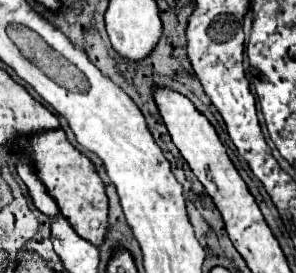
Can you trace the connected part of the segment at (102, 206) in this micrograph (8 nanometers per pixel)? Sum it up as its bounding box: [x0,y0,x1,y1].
[20,130,108,246]

